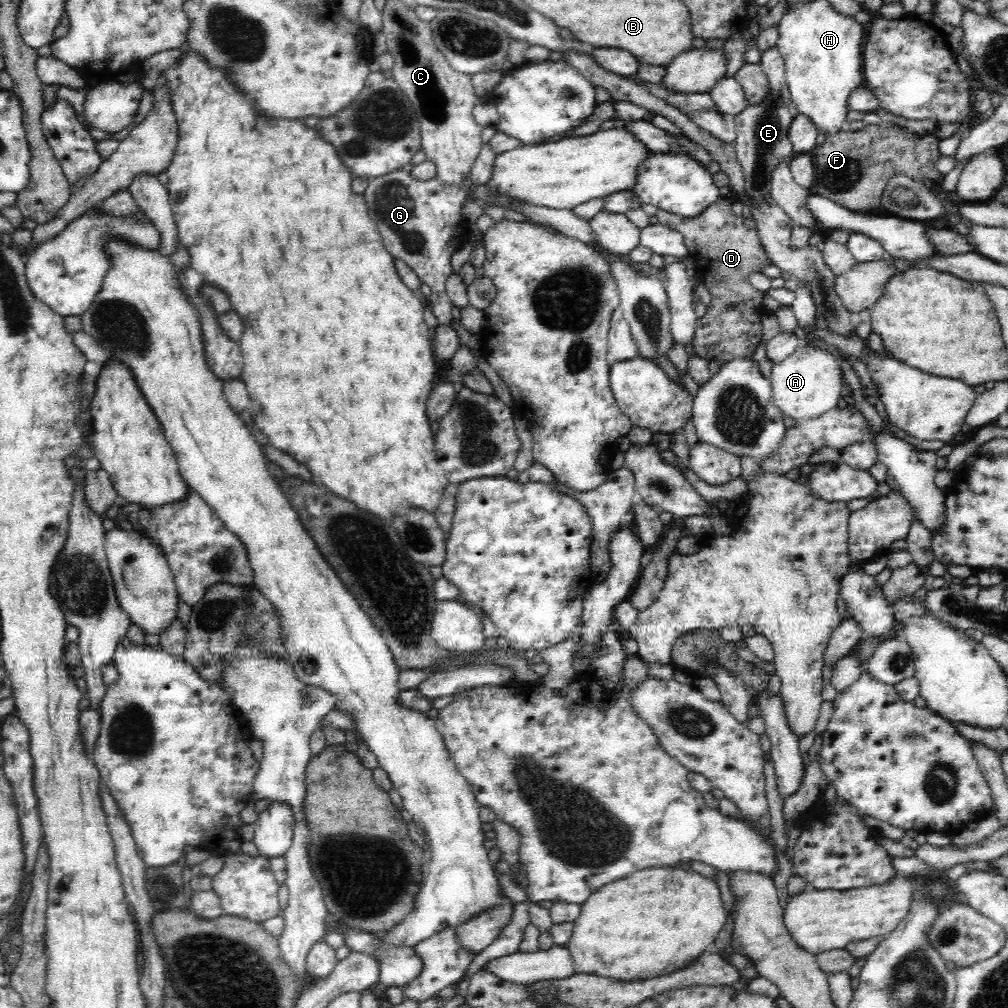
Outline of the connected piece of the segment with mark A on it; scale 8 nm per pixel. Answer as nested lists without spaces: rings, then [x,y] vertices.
[[[797,346],[797,350],[782,362],[773,364],[769,384],[773,404],[784,417],[816,418],[834,409],[841,398],[841,364],[826,350],[813,346]]]

